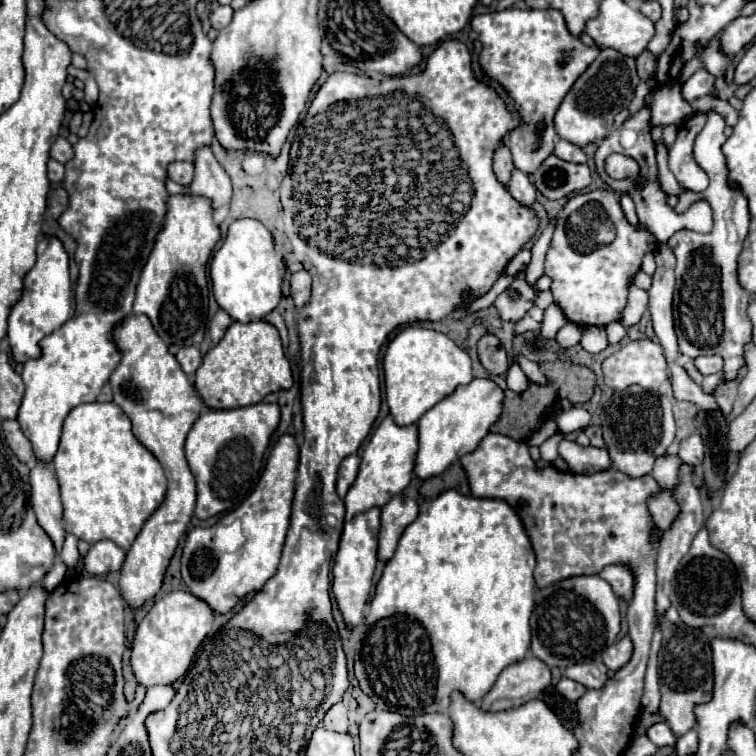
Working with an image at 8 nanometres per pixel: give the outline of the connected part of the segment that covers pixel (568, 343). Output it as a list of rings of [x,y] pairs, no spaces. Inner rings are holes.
[[[568,323],[568,325],[564,325],[564,327],[558,331],[558,335],[556,335],[558,345],[564,347],[564,349],[576,345],[576,343],[580,341],[582,329],[584,329],[584,327],[580,327],[580,325],[576,325],[576,323]]]

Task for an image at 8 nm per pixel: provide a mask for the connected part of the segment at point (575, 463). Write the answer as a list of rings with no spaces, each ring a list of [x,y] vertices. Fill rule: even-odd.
[[[568,439],[560,441],[558,455],[568,463],[568,469],[572,473],[596,473],[612,467],[606,449],[582,447],[576,441],[568,441]]]

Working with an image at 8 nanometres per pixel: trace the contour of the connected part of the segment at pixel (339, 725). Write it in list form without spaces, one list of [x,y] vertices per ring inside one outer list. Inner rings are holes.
[[[336,703],[324,717],[322,725],[328,731],[336,731],[336,733],[348,733],[348,711],[344,707],[344,703]]]

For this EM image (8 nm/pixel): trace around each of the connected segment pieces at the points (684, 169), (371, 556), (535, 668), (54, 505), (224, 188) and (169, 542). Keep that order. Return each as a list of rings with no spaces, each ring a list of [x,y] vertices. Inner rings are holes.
[[[694,113],[680,129],[674,145],[670,147],[668,167],[684,189],[704,191],[708,187],[708,175],[692,157],[692,147],[696,135],[706,125],[706,113]]]
[[[372,507],[364,513],[358,513],[354,519],[346,521],[340,549],[334,559],[334,581],[332,591],[338,601],[338,607],[344,615],[344,621],[348,627],[356,627],[364,619],[364,607],[370,597],[372,587],[372,575],[376,569],[376,549],[378,549],[378,529],[380,529],[380,507]]]
[[[526,657],[506,667],[494,687],[486,693],[480,707],[486,711],[504,711],[536,699],[550,685],[550,667],[536,657]]]
[[[36,461],[34,469],[30,471],[30,485],[32,485],[32,507],[36,513],[38,525],[52,539],[56,553],[60,553],[66,531],[62,521],[60,487],[52,467],[44,461]]]
[[[210,145],[194,151],[194,179],[190,183],[190,191],[194,195],[208,197],[214,209],[228,203],[232,197],[230,177],[212,155]]]
[[[128,315],[126,319],[122,319],[114,327],[112,339],[122,355],[118,367],[114,369],[114,375],[110,375],[114,403],[124,409],[134,425],[134,435],[154,453],[168,477],[168,493],[164,503],[146,521],[136,541],[126,551],[126,561],[120,569],[120,597],[130,609],[140,609],[160,591],[170,559],[194,513],[196,483],[184,457],[184,441],[204,405],[194,391],[188,375],[182,371],[180,363],[168,351],[168,345],[154,331],[146,315]]]

